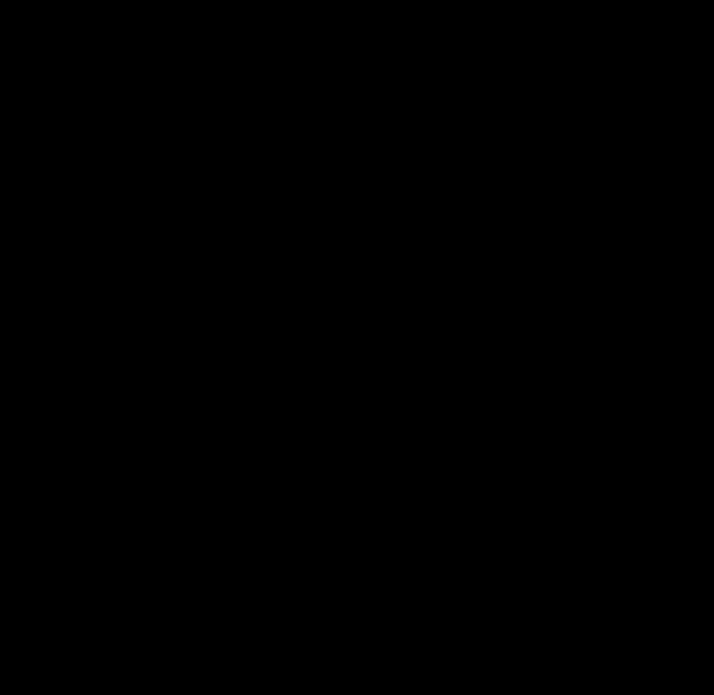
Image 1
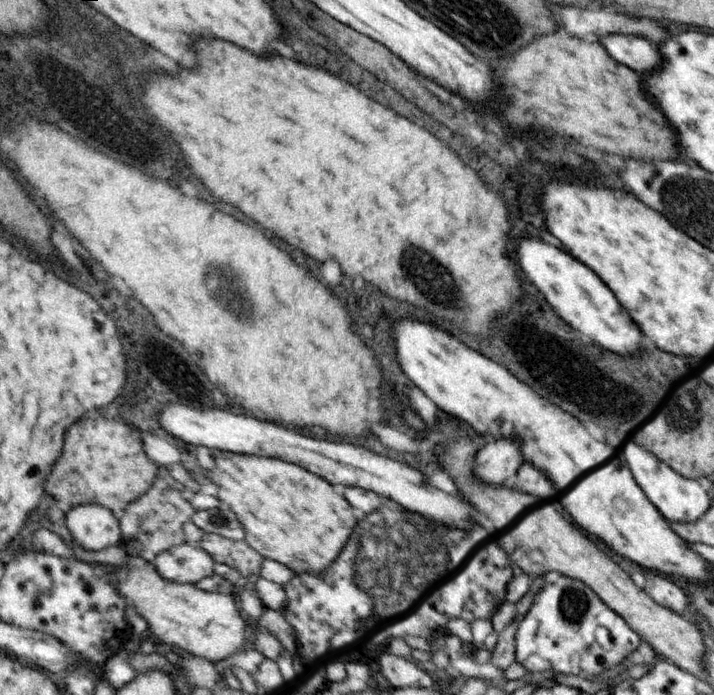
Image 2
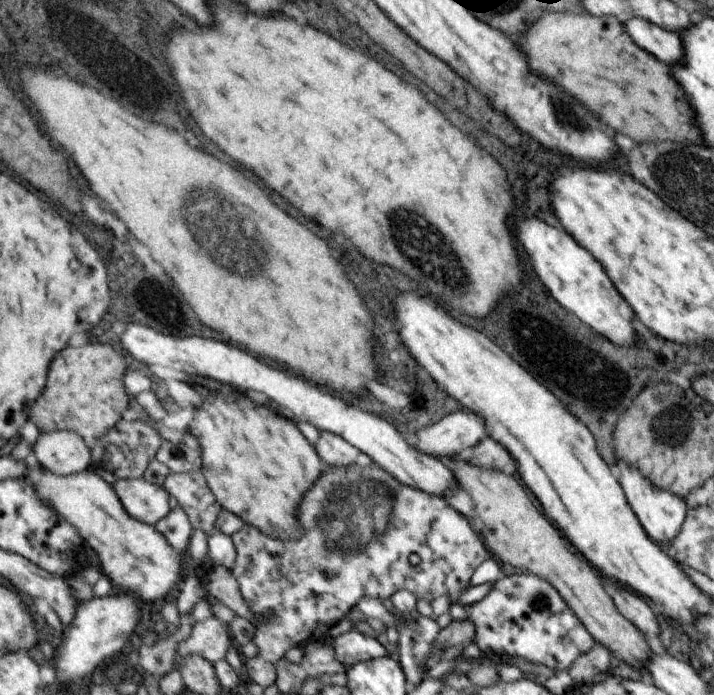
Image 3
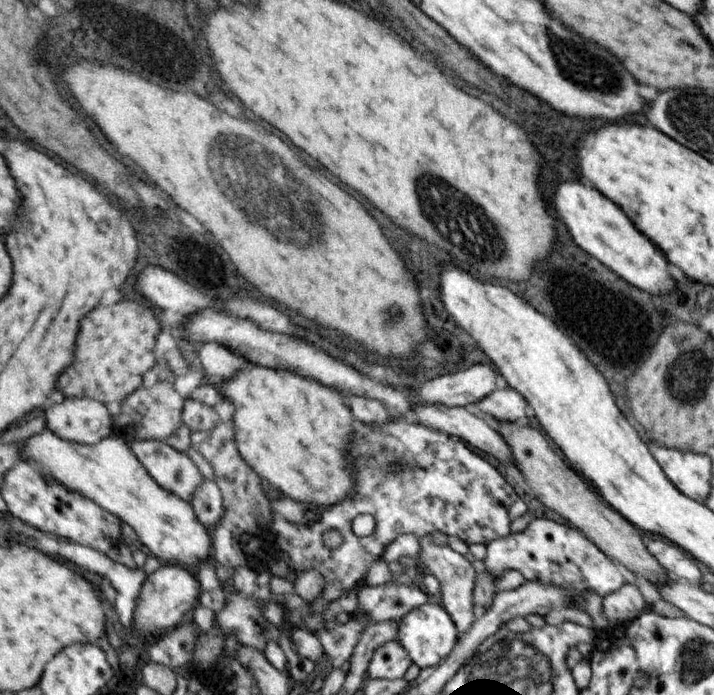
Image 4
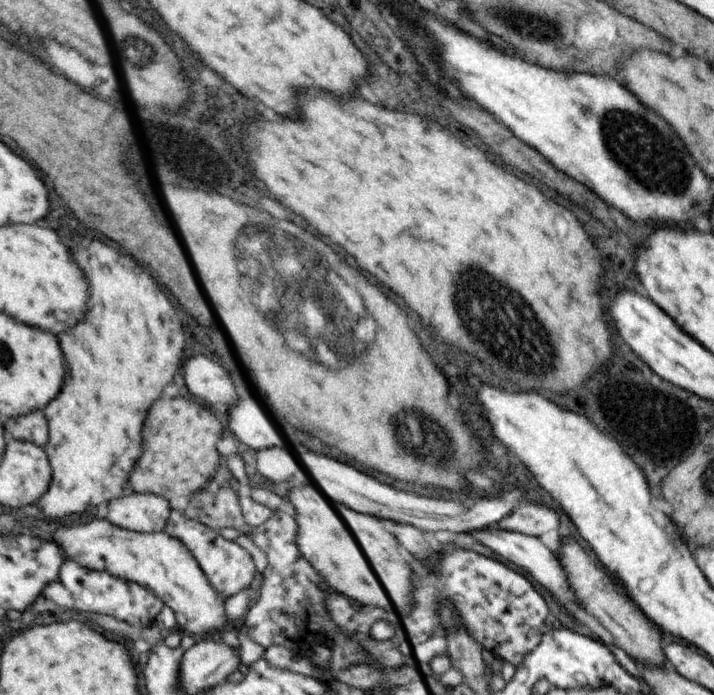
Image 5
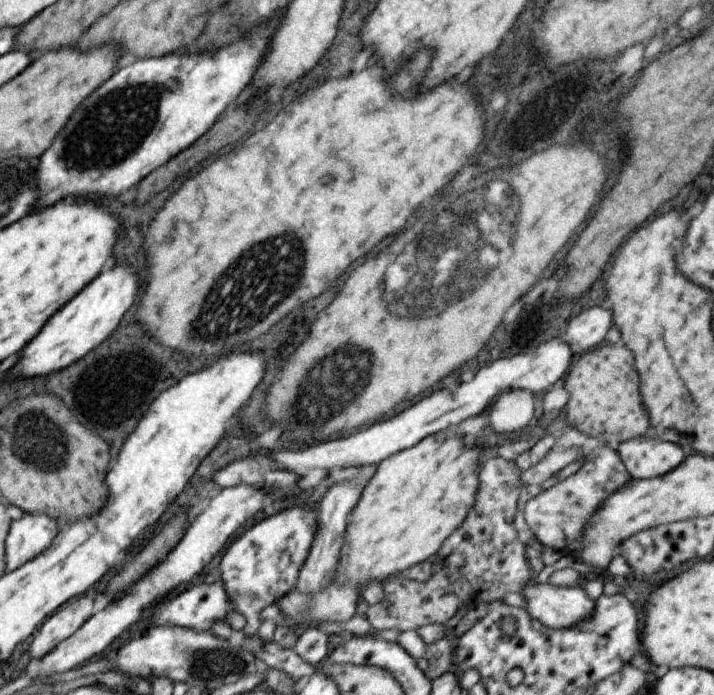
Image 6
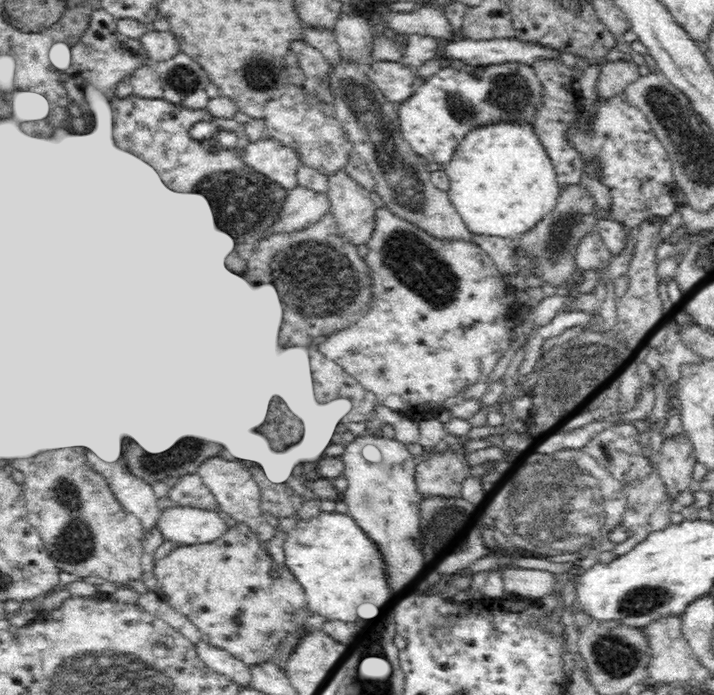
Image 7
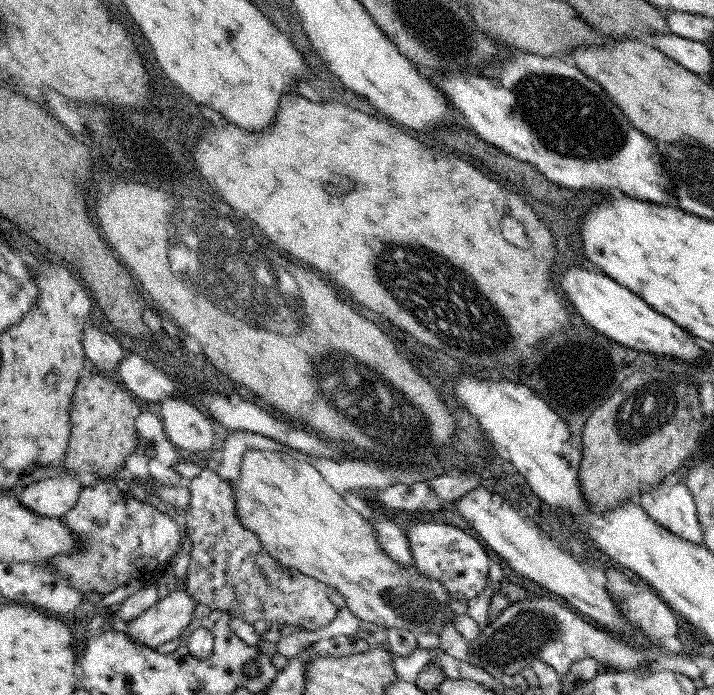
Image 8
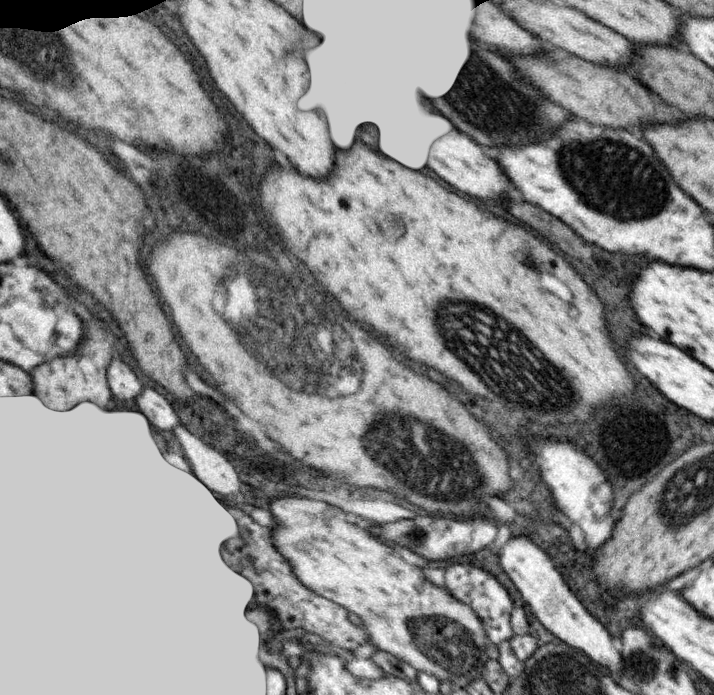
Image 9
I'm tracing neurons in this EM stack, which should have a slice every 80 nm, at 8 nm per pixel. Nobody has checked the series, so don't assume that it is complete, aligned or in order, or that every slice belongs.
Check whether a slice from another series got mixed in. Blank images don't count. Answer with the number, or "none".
7

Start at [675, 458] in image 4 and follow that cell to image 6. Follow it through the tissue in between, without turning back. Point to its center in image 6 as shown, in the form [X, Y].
[25, 539]

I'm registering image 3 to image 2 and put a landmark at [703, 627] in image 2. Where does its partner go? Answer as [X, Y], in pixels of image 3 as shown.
[660, 640]

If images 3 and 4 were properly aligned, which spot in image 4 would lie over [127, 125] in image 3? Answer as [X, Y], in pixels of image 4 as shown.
[143, 86]

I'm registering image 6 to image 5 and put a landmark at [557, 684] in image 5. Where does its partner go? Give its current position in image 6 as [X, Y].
[212, 634]

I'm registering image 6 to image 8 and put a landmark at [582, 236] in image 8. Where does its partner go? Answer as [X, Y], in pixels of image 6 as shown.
[99, 247]

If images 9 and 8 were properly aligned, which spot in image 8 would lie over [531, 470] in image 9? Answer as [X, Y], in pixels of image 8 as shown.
[489, 428]

